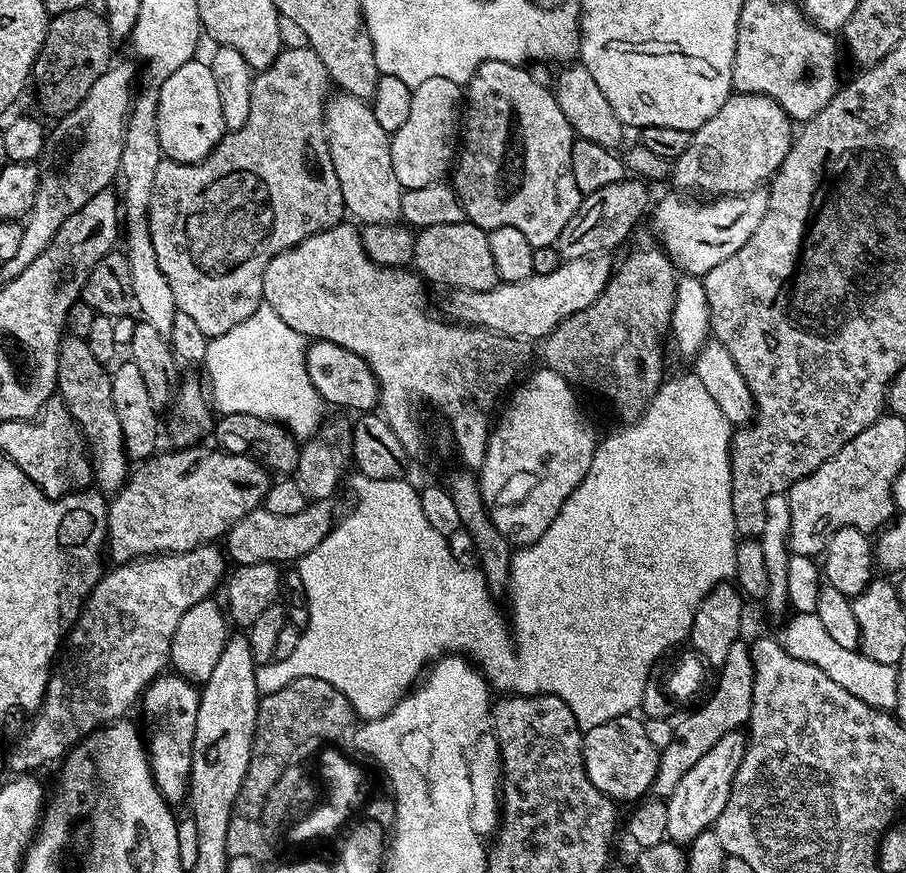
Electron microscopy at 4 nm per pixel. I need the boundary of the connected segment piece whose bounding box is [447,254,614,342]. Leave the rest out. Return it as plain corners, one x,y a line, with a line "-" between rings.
608,254
574,258
561,262
553,273
533,274
522,282
500,282
496,288
485,292
453,291
447,315
465,326
487,328
500,336
543,341
570,314
586,310
586,306
602,294
614,271
612,258

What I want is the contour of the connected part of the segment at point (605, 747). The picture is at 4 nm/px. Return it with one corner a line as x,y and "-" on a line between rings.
627,712
610,722
593,724
587,729
584,745
592,775
616,796
631,802
637,798
647,797
648,791
665,777
668,761
665,749
658,748
649,739
645,726
645,717
636,712

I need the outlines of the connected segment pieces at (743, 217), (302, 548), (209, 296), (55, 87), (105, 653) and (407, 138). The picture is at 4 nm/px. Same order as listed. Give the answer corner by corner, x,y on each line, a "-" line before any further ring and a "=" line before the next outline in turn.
764,190
743,192
741,196
718,196
705,200
689,198
684,194
676,195
680,196
662,197
657,204
655,201
654,207
651,209
650,220
652,216
652,228
656,231
657,236
655,239
681,273
701,278
710,270
714,270
714,266
726,262
726,258
730,258
730,254
742,250
742,246
746,246
750,234
754,234
754,230
758,230
758,222
762,222
762,214
766,214
768,209
768,194
=
331,499
312,500
308,507
303,508
299,514
289,514
278,518
278,514
270,514
263,506
255,508
246,518
242,518
237,524
232,525
226,537
226,556
233,565
253,564
254,562
270,562
271,564
283,565
284,560
298,562
326,534
330,534
334,521
337,519
338,511
=
310,47
284,48
274,58
268,68
259,69
252,78
252,93
250,94
250,116
240,129
225,131
218,146
197,164
179,164
167,158
161,160
158,170
154,170
154,186
148,203
148,221
154,242
154,254
158,254
158,266
162,266
162,274
166,274
166,282
170,282
170,291
174,293
176,310
187,314
200,327
202,334
209,338
226,334
226,330
234,330
238,322
246,322
250,314
261,311
264,291
262,278
266,274
266,266
272,259
282,254
288,248
298,246
306,238
318,234
322,230
332,228
345,219
346,211
343,202
342,189
339,186
338,174
334,174
334,162
330,158
328,131
324,128
326,111
326,96
324,91
330,88
328,71
322,66
322,58
314,54
=
93,7
55,13
48,21
46,38
33,68
34,88
44,113
59,118
85,100
90,87
111,67
114,41
108,19
=
215,543
203,544
200,548
195,548
189,552
167,552
165,556
142,556
139,560
132,560
128,564
115,565
111,570
113,572
105,571
99,582
94,586
94,590
88,595
84,602
84,607
80,610
80,616
76,623
68,630
66,639
62,644
62,651
59,653
58,659
52,665
52,675
48,677
48,689
44,695
44,701
40,703
38,711
31,717
32,725
25,730
24,736
20,736
16,740
16,745
8,752
8,768
12,774
32,774
40,768
43,764
55,765
57,762
63,761
67,756
68,751
74,747
75,744
85,740
88,735
98,728
103,728
105,724
111,724
114,720
127,717
128,707
132,703
139,701
144,695
144,689
161,675
169,667
169,656
171,654
171,642
174,638
174,632
178,627
178,622
181,621
182,616
186,614
186,610
190,610
192,606
209,599
213,595
212,591
216,587
221,587
222,581
226,576
226,556
223,551
216,549
=
430,78
413,88
410,115
403,126
391,133
390,159
394,175
402,188
430,186
449,175
458,155
458,137
462,132
461,85
450,78

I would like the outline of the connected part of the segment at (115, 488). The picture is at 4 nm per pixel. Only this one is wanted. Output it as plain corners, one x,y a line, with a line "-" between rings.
65,335
58,350
58,378
56,387
59,399
64,401
70,414
76,419
80,433
84,435
89,457
92,461
92,479
95,487
104,494
119,492
130,475
128,451
124,448
122,425
114,412
110,398
112,377
109,369
94,354
83,336

